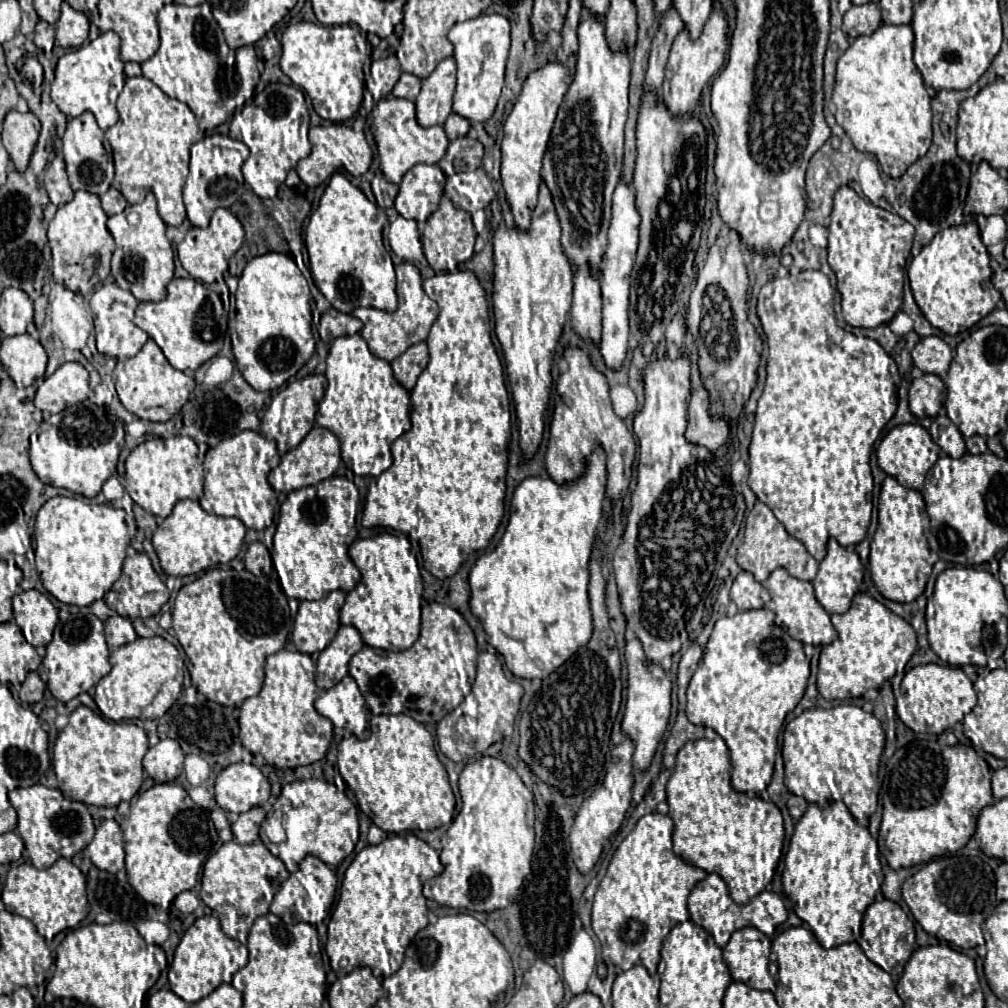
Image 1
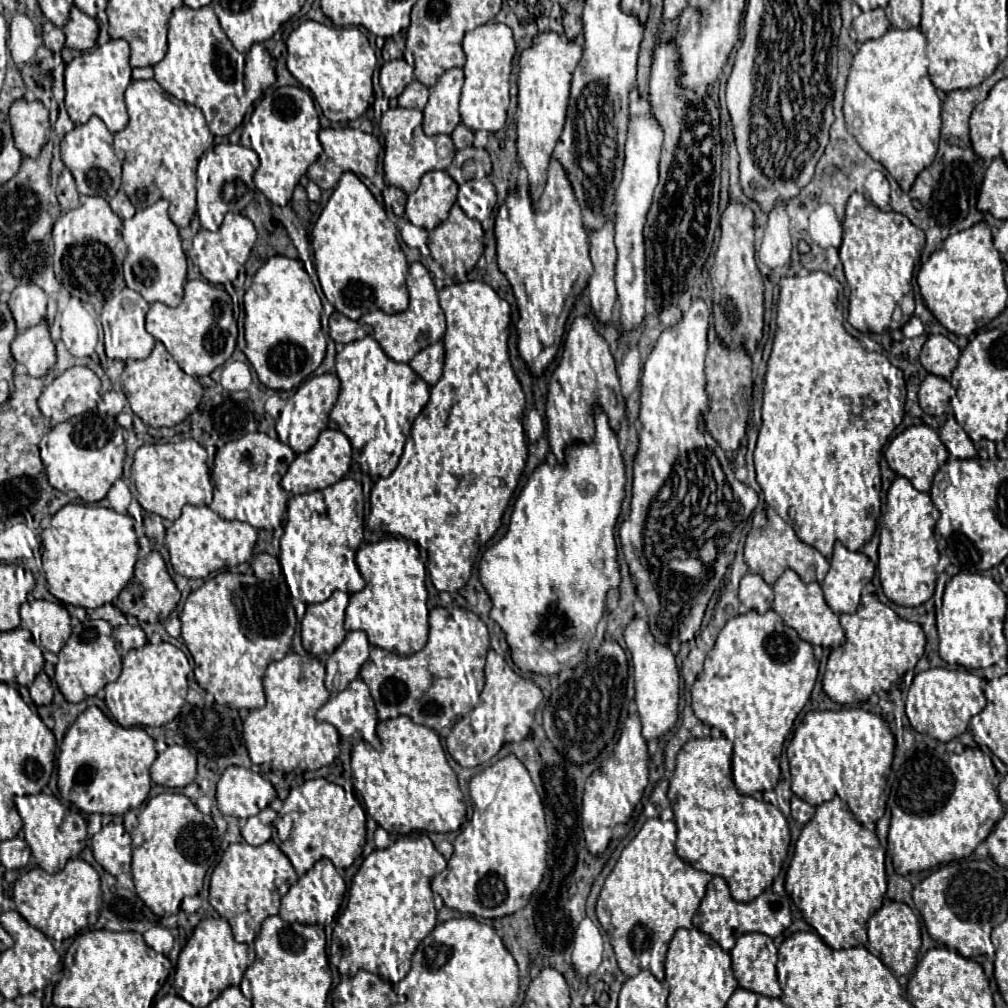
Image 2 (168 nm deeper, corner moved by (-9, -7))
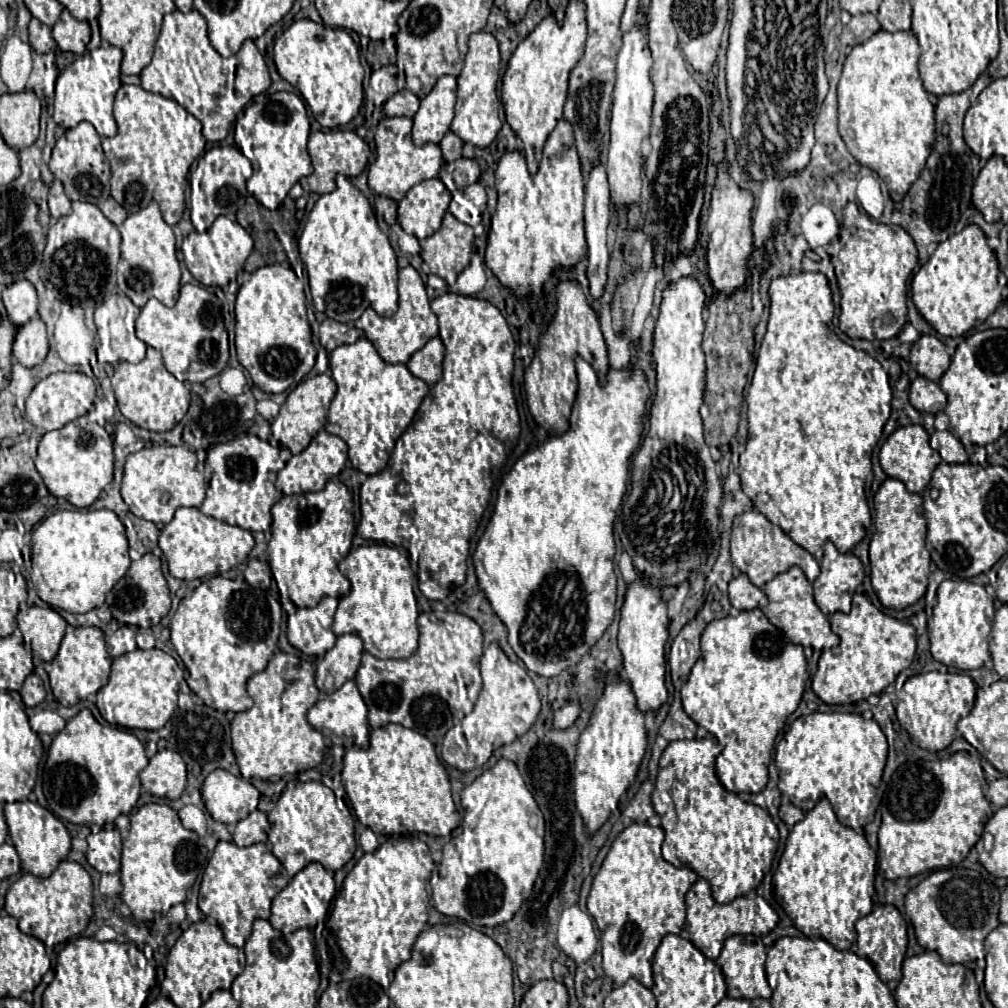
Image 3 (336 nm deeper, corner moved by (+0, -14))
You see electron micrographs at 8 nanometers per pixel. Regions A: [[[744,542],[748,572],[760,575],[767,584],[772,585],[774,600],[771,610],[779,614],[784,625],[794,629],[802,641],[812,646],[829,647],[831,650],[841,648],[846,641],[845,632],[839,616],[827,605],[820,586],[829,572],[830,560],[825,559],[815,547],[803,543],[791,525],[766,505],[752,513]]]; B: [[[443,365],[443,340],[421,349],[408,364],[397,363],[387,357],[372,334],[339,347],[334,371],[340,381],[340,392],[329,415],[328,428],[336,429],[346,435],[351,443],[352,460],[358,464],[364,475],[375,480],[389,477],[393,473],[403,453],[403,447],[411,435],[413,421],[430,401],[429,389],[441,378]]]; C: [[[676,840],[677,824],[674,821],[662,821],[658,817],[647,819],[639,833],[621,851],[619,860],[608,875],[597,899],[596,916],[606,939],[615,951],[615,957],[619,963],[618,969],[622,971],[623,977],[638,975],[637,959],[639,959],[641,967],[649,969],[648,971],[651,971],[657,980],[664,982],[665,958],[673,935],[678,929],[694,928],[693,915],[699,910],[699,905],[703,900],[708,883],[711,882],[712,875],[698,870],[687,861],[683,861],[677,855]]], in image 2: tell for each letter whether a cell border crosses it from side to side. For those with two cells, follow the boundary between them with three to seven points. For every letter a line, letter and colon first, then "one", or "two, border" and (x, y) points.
A: two, border (819, 584), (815, 581), (805, 582), (792, 569), (788, 568), (772, 585)
B: two, border (408, 364), (418, 376), (429, 388)
C: one

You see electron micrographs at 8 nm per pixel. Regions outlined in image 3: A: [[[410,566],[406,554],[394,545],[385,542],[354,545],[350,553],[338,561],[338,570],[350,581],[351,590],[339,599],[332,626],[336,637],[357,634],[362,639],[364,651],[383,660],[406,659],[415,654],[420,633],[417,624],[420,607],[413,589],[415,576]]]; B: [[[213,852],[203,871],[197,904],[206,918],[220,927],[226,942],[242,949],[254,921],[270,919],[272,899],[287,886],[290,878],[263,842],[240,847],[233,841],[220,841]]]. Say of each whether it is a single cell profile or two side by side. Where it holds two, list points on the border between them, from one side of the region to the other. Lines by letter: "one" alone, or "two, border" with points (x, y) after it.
A: one
B: one

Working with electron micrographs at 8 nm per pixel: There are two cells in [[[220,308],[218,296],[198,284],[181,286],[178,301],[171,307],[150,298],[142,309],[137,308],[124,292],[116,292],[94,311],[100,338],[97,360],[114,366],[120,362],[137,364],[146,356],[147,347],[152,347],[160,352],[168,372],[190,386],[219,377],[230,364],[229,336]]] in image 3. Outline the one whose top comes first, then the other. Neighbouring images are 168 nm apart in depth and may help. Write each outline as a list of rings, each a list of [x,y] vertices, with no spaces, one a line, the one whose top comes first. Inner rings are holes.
[[[184,284],[174,306],[164,306],[156,298],[150,298],[136,319],[135,334],[139,340],[152,347],[162,356],[164,367],[177,380],[193,386],[219,377],[230,364],[229,342],[222,320],[222,302],[203,285]]]
[[[124,292],[112,294],[104,304],[101,304],[94,311],[94,323],[98,330],[100,346],[98,346],[98,362],[101,364],[118,365],[120,362],[131,362],[137,364],[146,356],[146,343],[138,339],[135,334],[136,319],[141,312],[132,300]]]

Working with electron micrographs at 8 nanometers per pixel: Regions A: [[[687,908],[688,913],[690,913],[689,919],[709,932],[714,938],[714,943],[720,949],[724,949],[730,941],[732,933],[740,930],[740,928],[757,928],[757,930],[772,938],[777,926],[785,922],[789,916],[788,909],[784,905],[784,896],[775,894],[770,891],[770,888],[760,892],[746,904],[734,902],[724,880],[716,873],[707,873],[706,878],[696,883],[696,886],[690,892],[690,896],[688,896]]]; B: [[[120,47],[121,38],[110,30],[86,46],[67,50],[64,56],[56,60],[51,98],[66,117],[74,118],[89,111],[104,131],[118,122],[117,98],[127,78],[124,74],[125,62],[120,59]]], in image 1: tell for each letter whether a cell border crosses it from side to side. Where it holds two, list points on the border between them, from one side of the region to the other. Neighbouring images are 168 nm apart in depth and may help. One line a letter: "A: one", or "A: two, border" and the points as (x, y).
A: one
B: one

